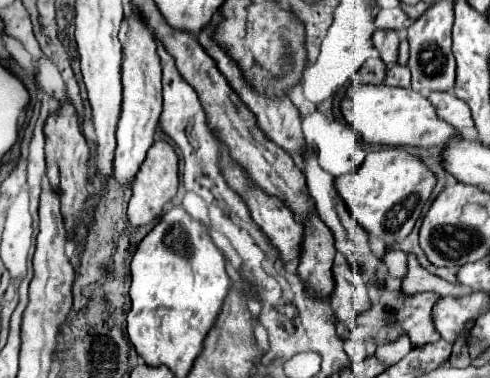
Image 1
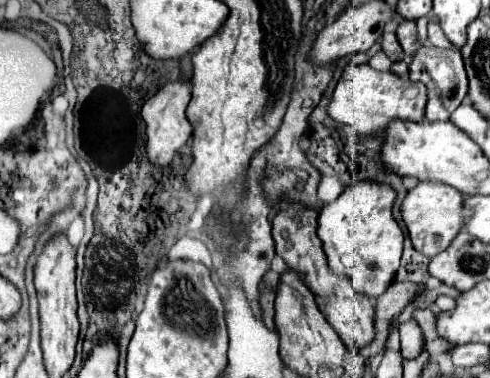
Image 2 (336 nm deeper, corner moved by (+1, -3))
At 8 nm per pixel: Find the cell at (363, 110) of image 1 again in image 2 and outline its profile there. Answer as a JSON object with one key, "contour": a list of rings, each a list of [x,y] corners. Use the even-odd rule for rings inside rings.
{"contour":[[[349,63],[343,77],[337,81],[333,101],[329,105],[329,115],[345,125],[351,125],[357,133],[363,135],[381,135],[383,127],[387,127],[393,119],[407,119],[421,123],[425,121],[423,111],[427,103],[427,91],[423,83],[415,83],[411,79],[403,79],[391,71],[375,71],[369,65]]]}

